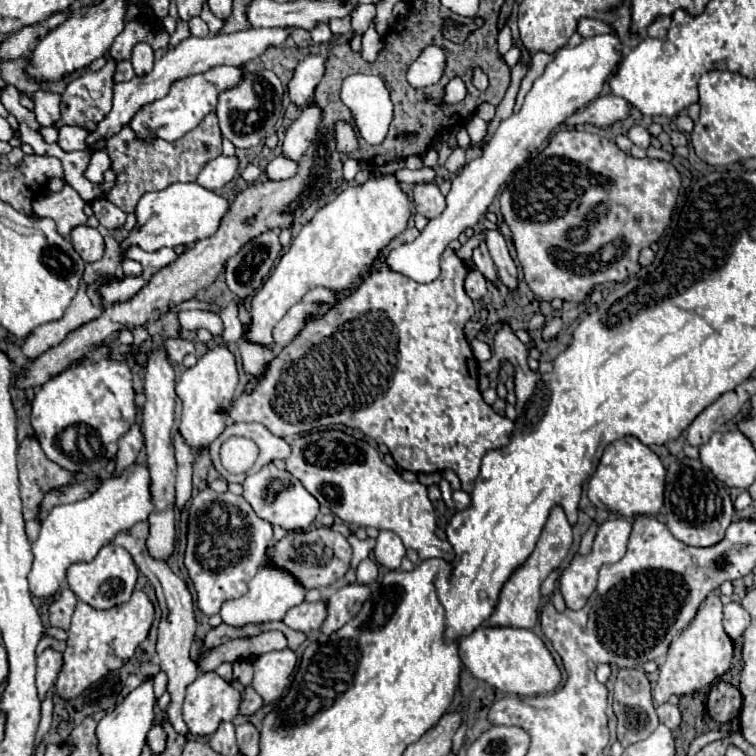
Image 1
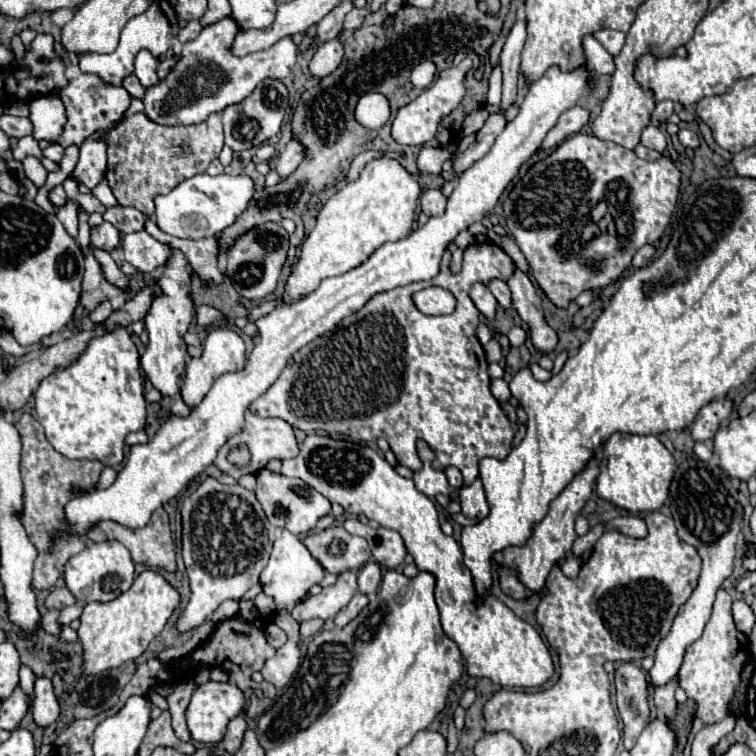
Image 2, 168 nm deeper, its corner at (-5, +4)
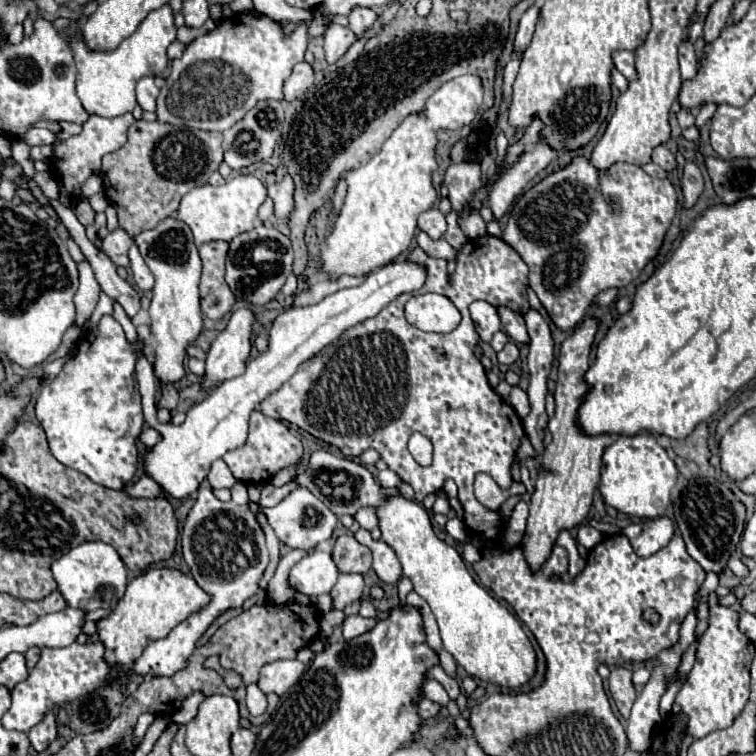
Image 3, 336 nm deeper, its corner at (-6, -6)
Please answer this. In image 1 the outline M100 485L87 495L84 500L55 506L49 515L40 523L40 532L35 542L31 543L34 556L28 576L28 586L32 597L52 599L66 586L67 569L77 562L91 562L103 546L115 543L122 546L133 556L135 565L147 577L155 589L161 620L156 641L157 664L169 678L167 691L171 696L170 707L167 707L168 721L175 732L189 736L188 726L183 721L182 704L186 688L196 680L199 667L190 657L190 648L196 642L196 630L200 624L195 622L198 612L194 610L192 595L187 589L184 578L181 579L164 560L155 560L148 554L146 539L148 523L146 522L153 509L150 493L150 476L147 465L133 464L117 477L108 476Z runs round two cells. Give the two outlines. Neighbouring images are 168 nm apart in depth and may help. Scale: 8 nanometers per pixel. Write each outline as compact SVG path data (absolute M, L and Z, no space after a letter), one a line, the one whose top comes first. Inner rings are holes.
M133 464L117 477L108 476L84 500L55 506L40 523L40 532L31 543L34 556L28 576L32 597L52 599L66 586L67 569L77 562L91 562L103 546L119 532L146 521L153 509L147 465Z
M141 521L123 532L119 532L113 538L112 543L116 546L122 546L133 556L135 565L140 572L147 577L148 582L155 589L157 600L159 601L159 608L161 609L161 620L159 622L159 630L156 641L156 657L157 664L169 678L169 686L167 691L171 696L170 707L167 707L168 721L170 727L175 729L175 732L183 736L189 736L188 726L183 721L182 704L186 695L186 688L196 680L199 667L198 664L190 657L190 648L196 642L196 630L200 624L195 622L195 616L198 612L194 610L192 595L187 589L184 578L181 579L174 572L164 560L155 560L148 554L146 548L146 539L148 536L148 523Z

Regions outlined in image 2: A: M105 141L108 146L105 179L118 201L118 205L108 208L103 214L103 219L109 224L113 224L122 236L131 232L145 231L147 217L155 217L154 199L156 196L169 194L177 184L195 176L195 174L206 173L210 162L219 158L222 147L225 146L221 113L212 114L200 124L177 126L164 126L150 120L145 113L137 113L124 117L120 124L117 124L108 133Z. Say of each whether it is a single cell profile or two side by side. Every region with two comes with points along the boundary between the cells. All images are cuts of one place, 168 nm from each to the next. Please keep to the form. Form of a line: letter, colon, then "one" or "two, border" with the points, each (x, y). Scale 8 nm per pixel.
A: two, border (118, 205), (133, 206), (147, 216)

